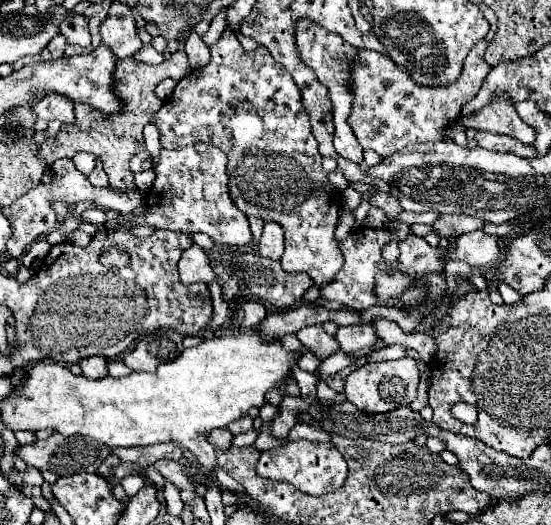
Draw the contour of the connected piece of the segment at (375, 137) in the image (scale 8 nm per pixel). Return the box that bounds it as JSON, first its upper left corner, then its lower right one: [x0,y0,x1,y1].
[349,40,491,156]

